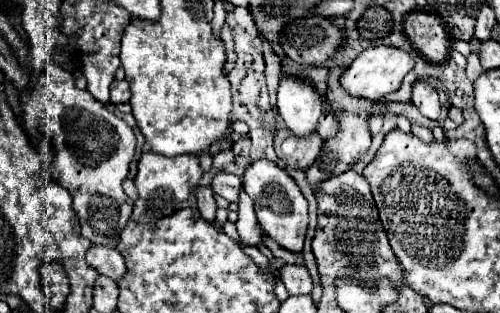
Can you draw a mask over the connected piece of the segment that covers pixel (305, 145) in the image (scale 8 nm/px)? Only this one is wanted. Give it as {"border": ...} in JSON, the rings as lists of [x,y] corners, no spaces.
{"border":[[[286,128],[276,132],[274,148],[278,154],[278,162],[284,168],[296,168],[296,170],[308,170],[312,162],[316,162],[324,140],[318,134],[310,134],[308,138],[298,138],[290,134]]]}

